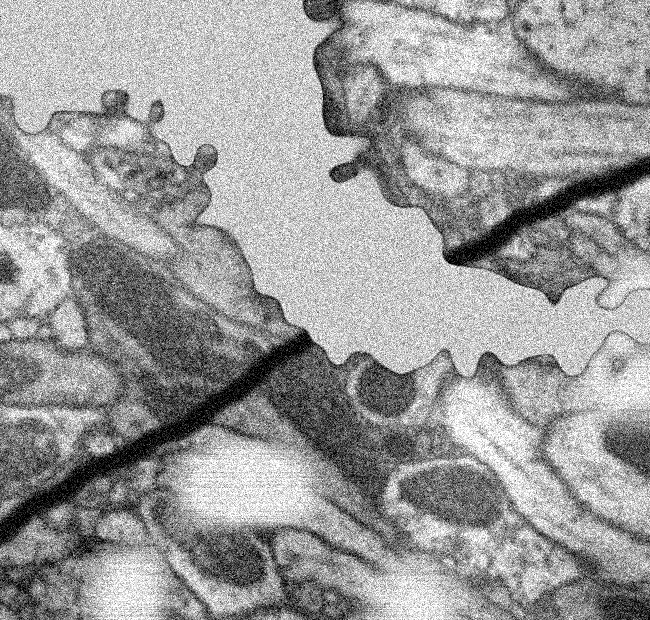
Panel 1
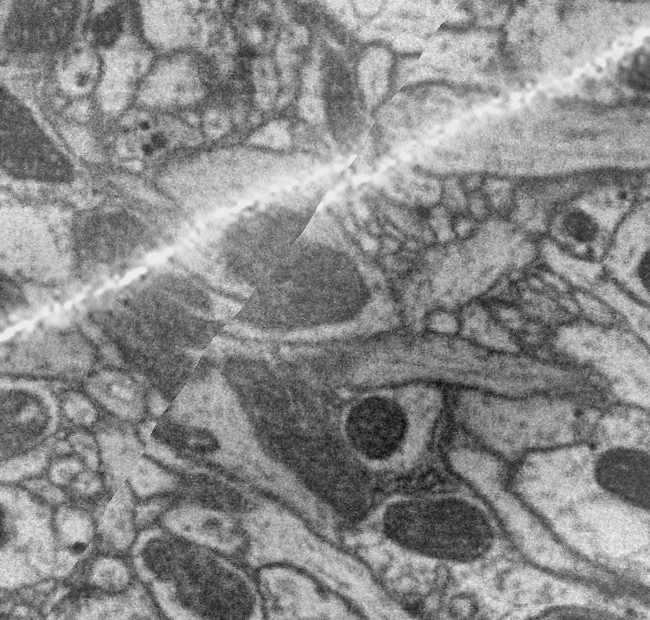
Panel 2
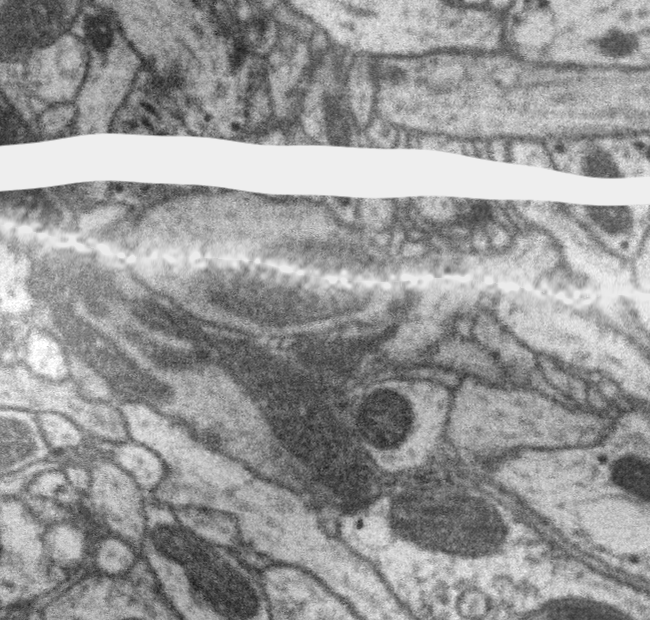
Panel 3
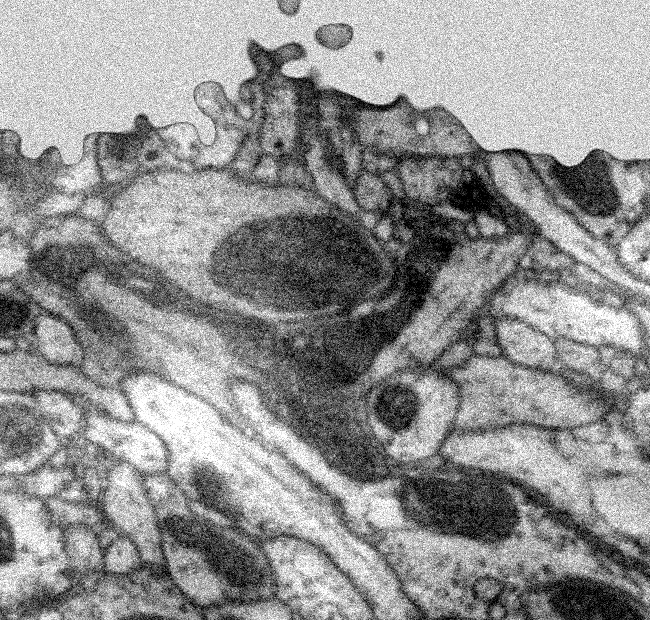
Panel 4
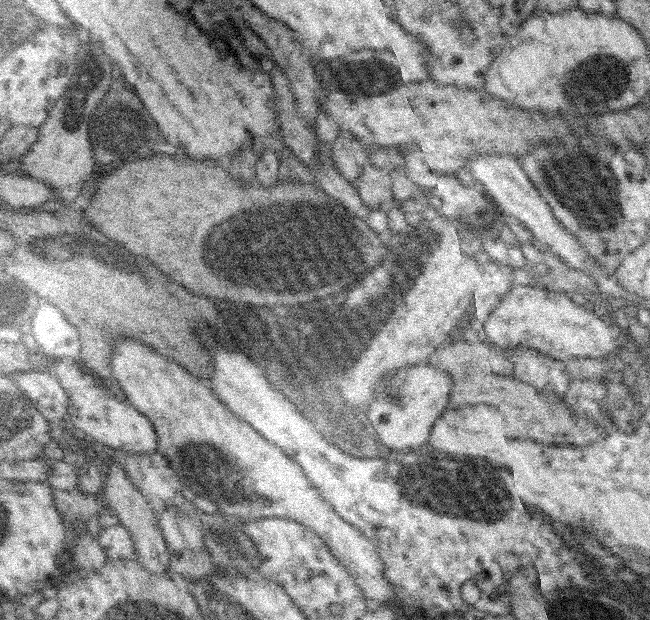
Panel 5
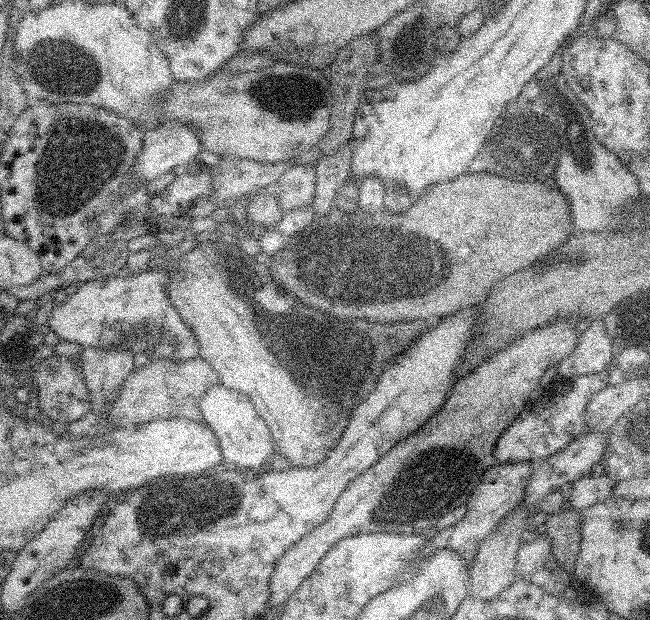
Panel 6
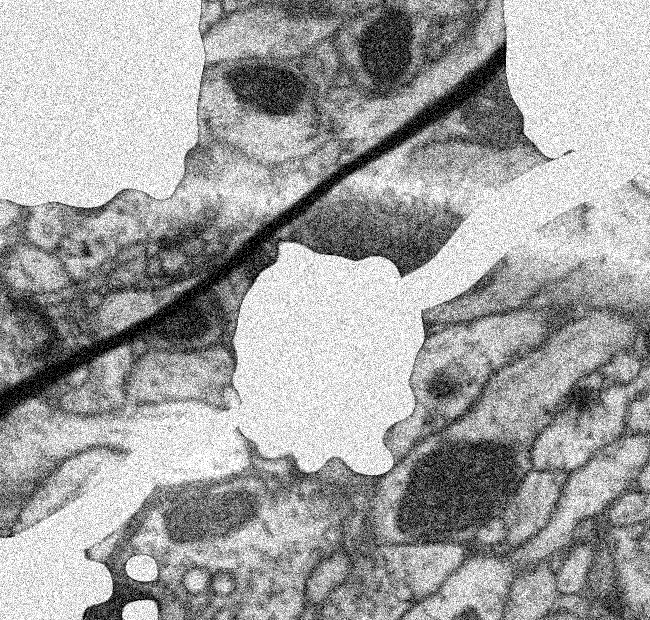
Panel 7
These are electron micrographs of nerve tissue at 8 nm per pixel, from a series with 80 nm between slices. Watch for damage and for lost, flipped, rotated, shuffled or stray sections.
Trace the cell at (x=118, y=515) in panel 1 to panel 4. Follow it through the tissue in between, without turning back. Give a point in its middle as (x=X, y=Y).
(x=121, y=558)

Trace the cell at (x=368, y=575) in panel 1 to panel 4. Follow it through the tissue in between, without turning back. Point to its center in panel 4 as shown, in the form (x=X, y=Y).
(x=307, y=583)

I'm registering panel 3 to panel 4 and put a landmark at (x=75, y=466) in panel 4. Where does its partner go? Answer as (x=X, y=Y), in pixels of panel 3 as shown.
(x=63, y=472)

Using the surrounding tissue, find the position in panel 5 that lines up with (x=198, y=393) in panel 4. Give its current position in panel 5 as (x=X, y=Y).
(x=194, y=378)

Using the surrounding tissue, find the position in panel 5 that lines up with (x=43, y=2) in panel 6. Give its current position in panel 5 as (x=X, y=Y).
(x=610, y=17)

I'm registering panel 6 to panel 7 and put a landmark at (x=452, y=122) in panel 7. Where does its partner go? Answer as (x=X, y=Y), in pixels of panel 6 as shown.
(x=478, y=161)

